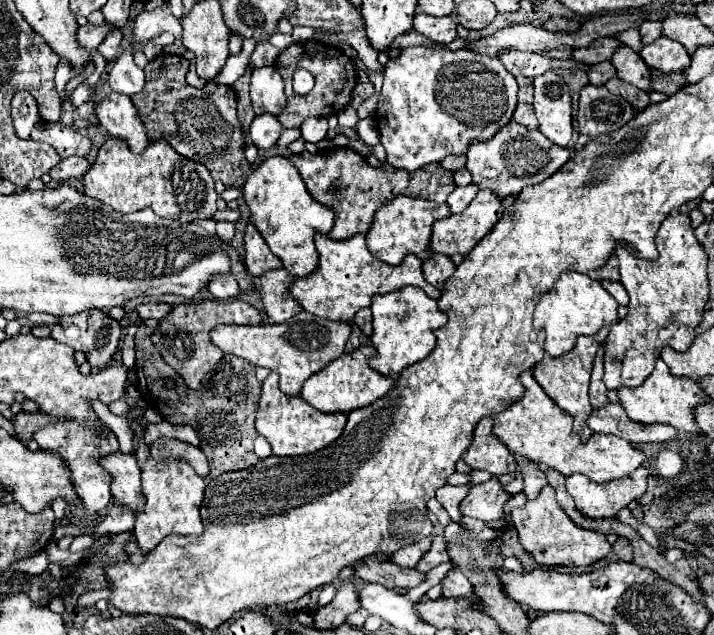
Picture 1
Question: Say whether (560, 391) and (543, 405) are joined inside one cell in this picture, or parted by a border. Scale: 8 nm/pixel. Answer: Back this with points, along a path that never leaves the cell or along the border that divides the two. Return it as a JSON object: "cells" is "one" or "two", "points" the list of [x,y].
{"cells":"two","points":[[531,370],[534,379],[544,389],[545,394],[548,394],[564,411],[567,411],[574,418],[573,428],[584,443]]}

